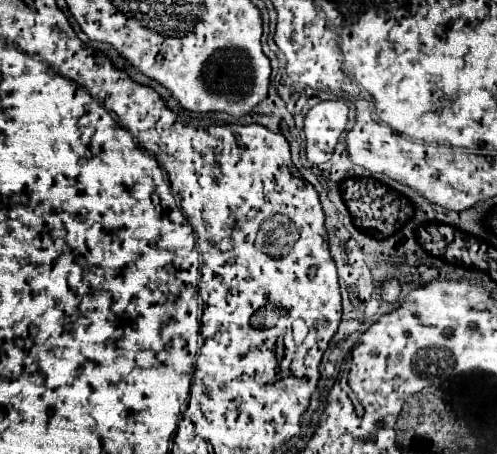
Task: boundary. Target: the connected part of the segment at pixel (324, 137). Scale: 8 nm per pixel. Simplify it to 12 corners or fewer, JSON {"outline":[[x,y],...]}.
{"outline":[[342,100],[318,102],[304,118],[306,158],[330,160],[348,122]]}

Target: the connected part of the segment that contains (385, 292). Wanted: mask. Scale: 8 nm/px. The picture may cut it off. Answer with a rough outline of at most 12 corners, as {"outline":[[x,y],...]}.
{"outline":[[396,278],[382,284],[382,298],[396,302],[400,284]]}

